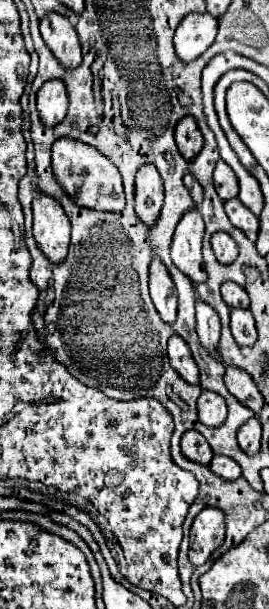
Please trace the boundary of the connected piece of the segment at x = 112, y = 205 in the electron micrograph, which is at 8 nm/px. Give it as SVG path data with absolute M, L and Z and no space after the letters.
M56 140L52 146L52 172L56 182L62 186L62 190L70 196L74 204L98 212L124 210L124 190L120 172L96 148L84 146L76 140Z

